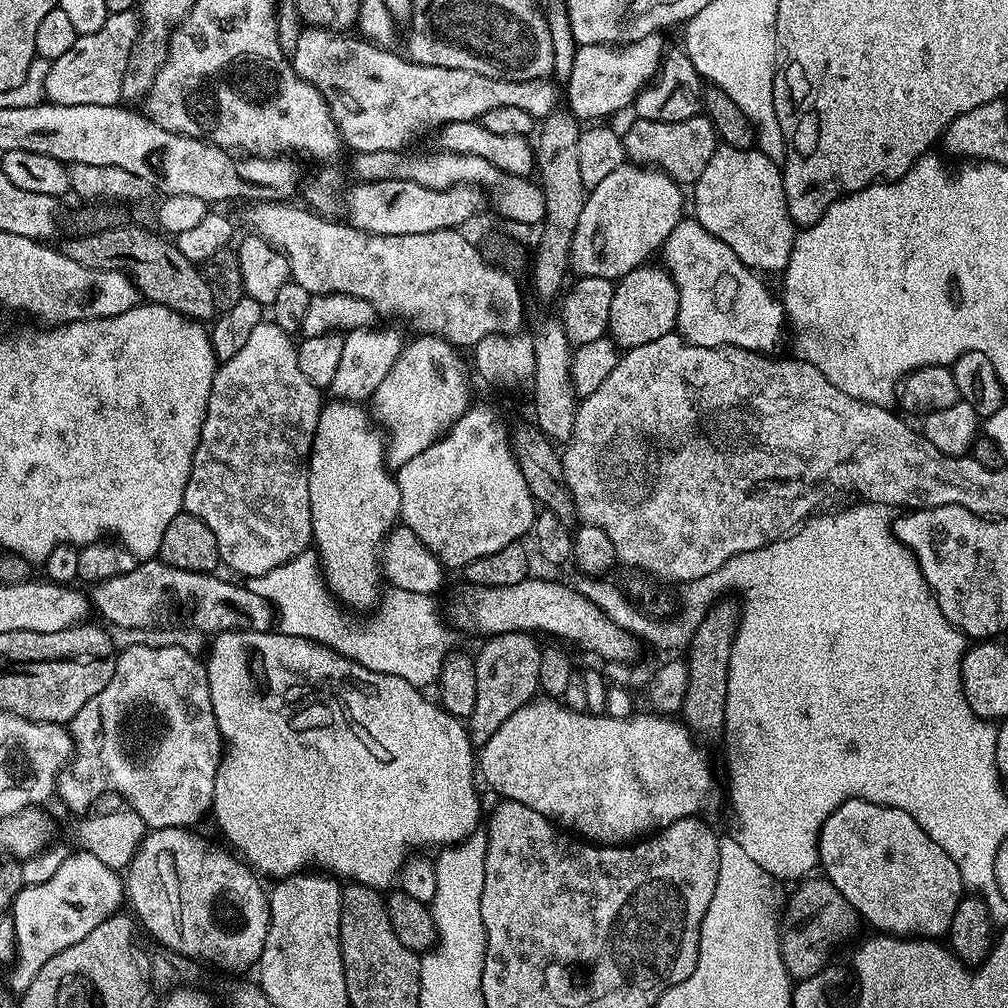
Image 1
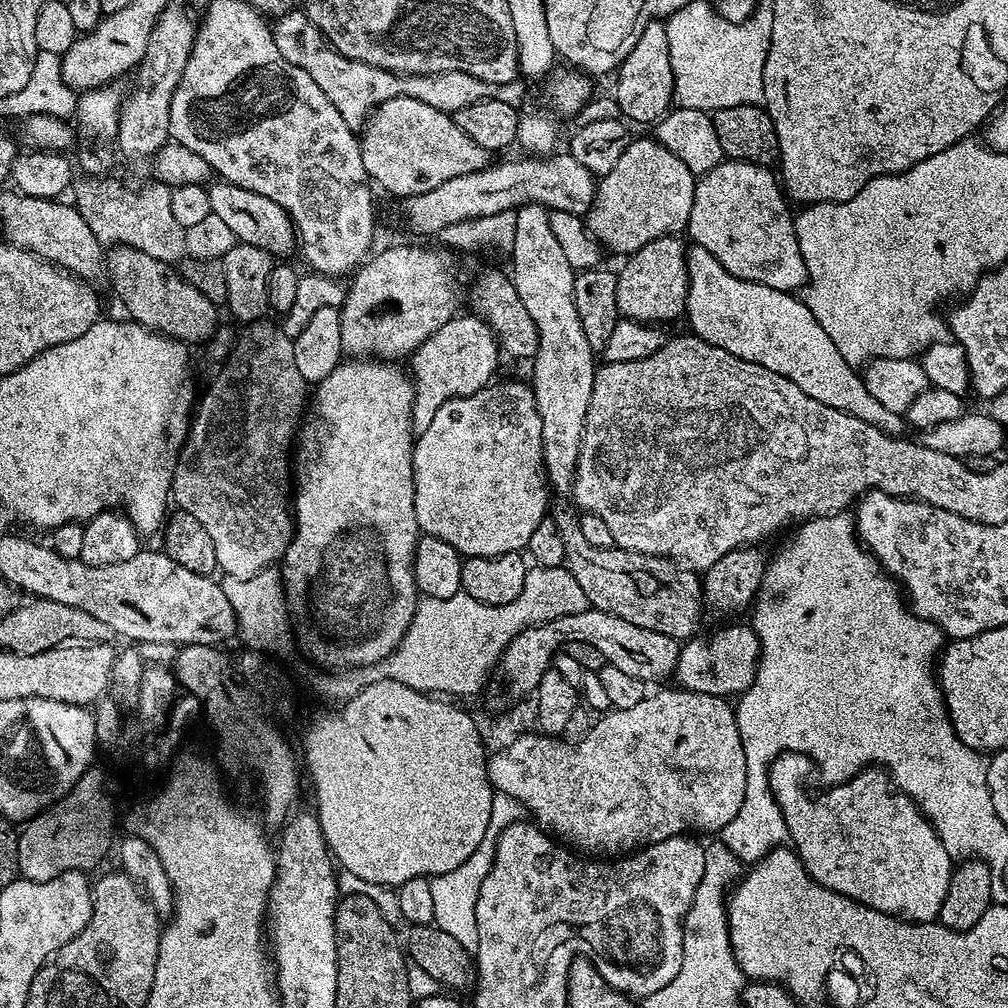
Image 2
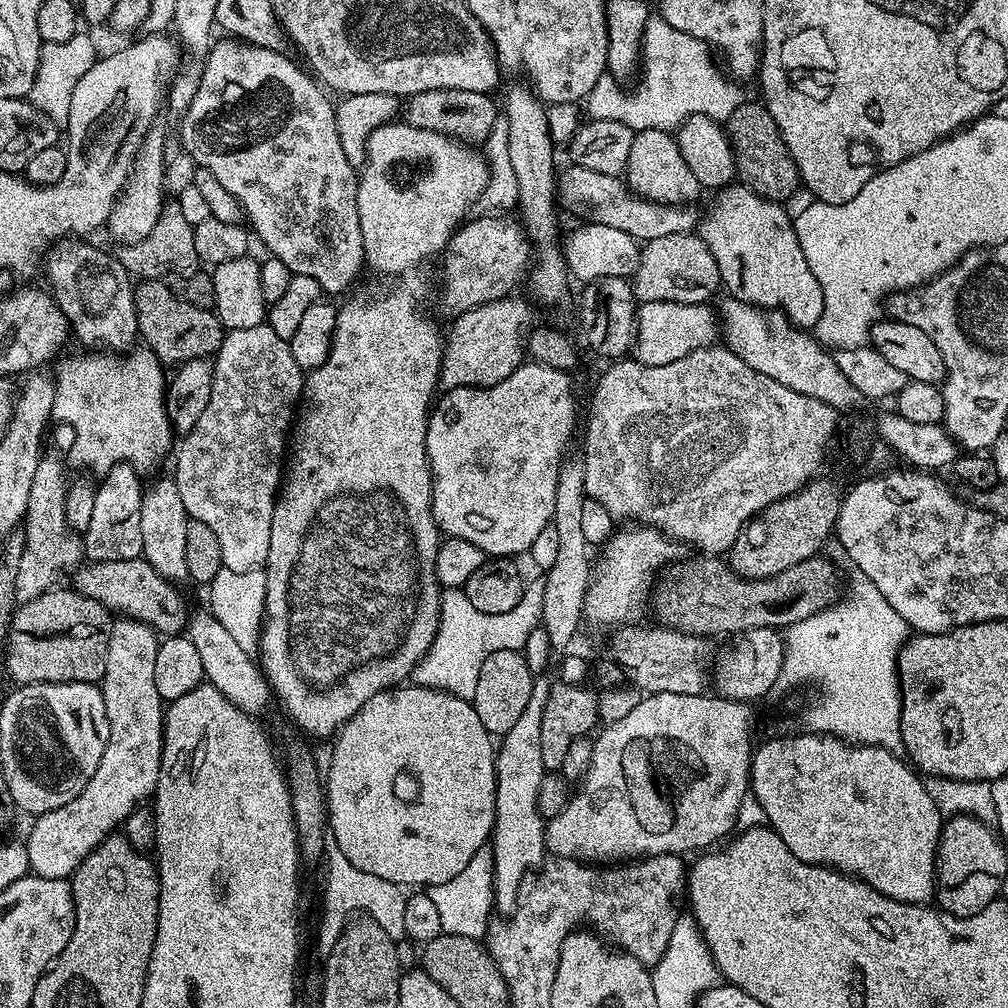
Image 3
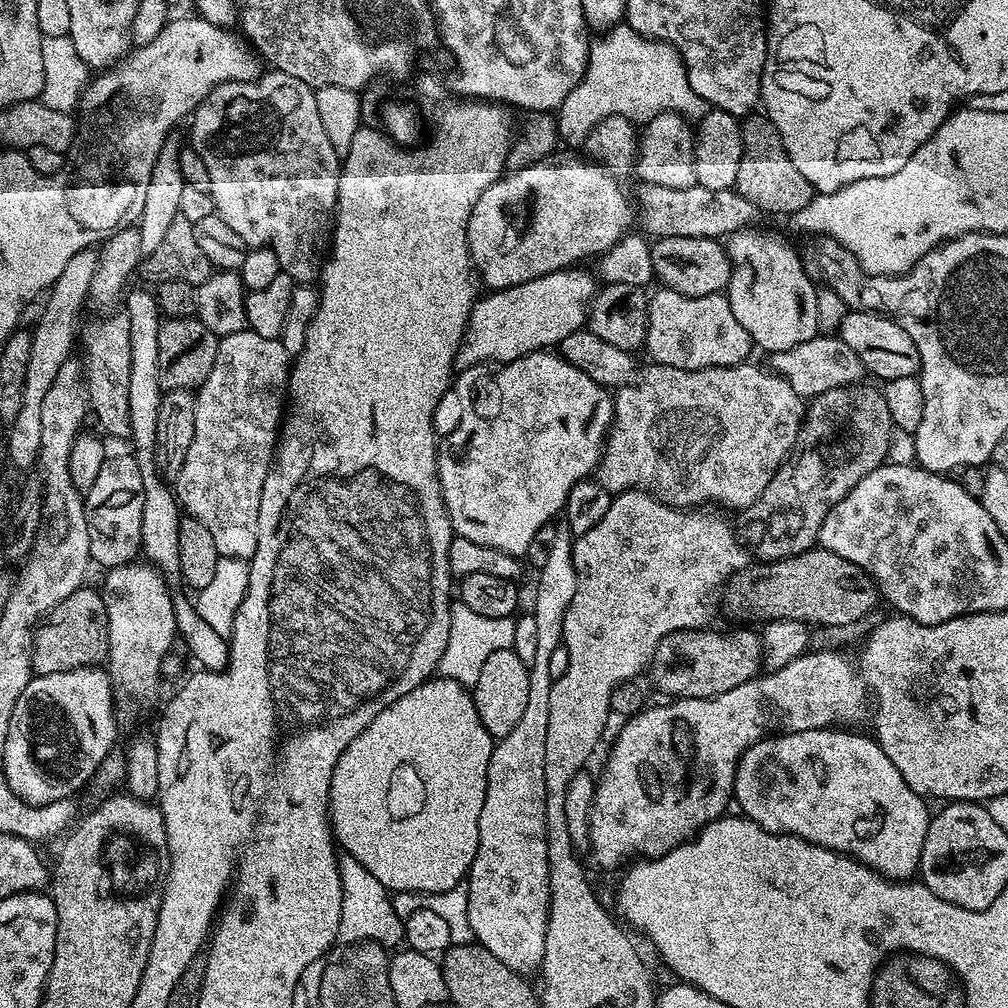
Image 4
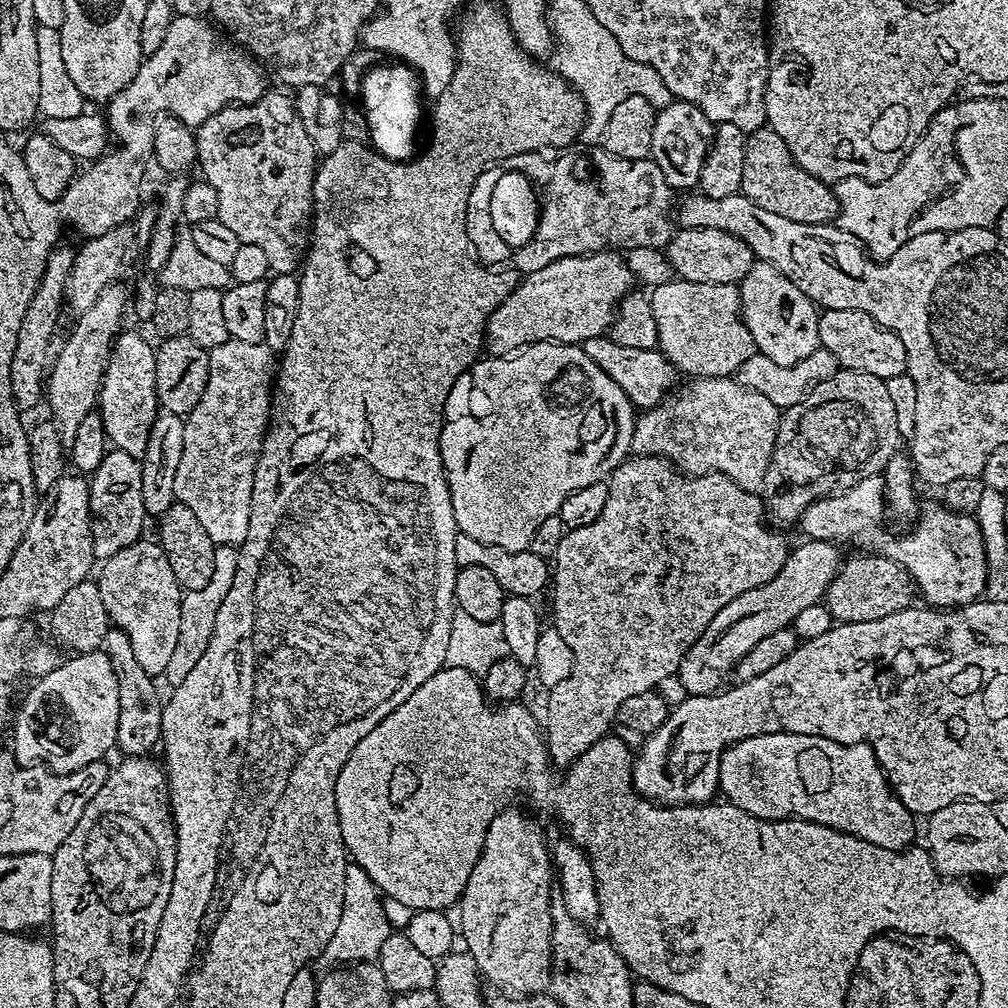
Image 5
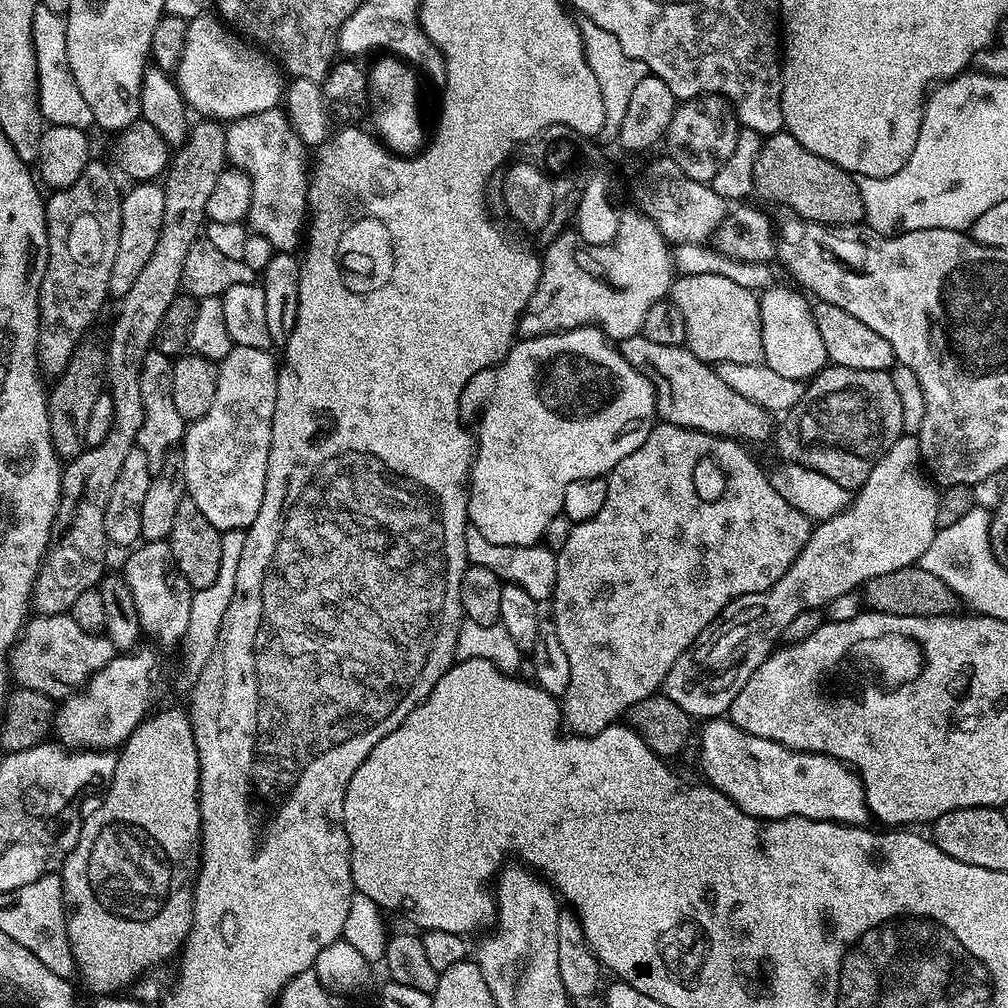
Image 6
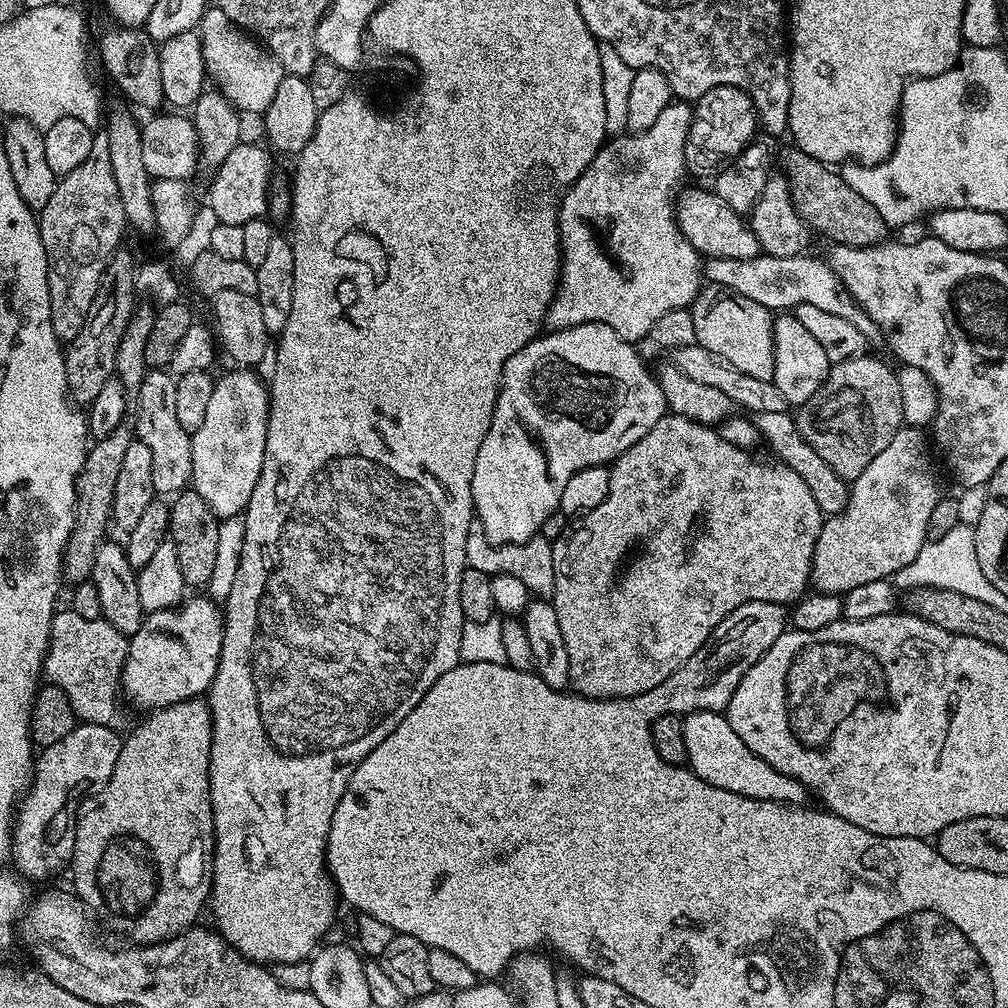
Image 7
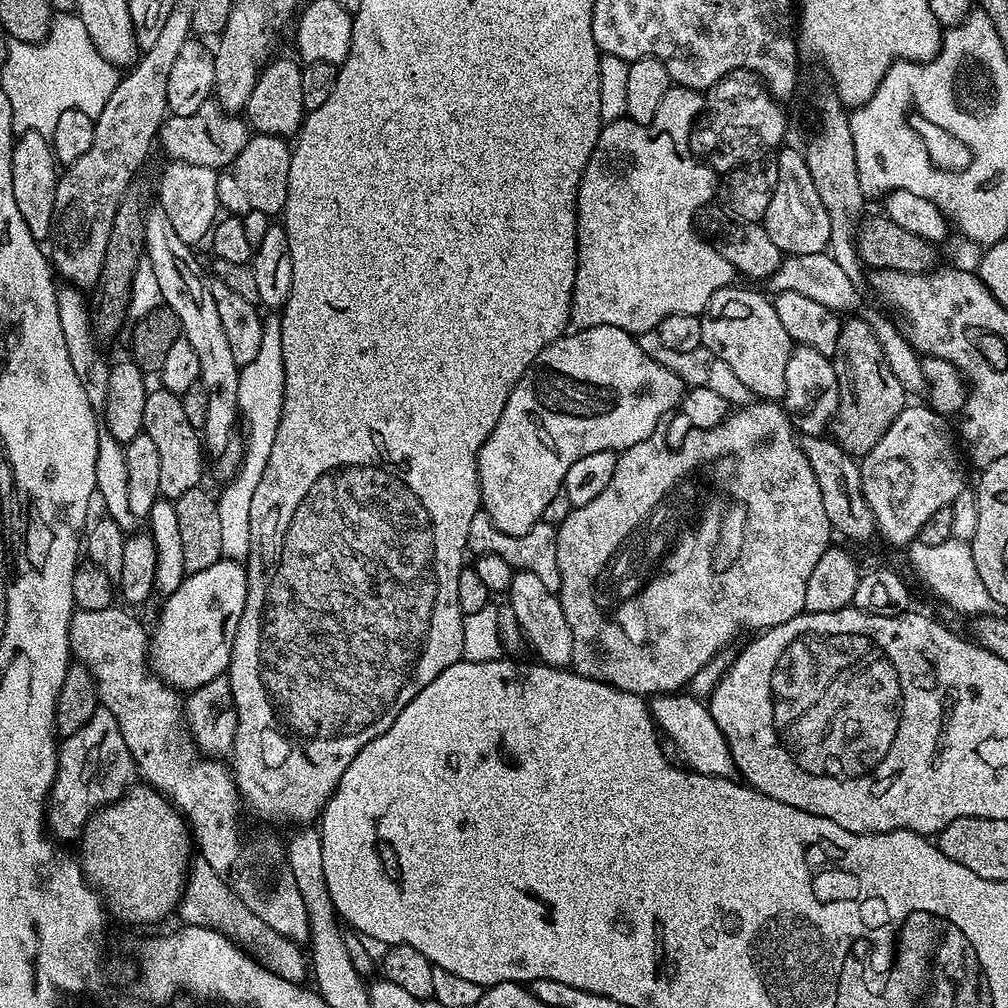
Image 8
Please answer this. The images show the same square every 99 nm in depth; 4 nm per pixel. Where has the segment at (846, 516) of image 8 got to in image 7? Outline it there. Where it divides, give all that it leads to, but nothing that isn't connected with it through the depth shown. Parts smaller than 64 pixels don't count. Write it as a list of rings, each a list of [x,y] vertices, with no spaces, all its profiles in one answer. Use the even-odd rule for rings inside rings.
[[[788,410],[757,412],[754,419],[758,430],[764,436],[764,444],[772,447],[772,452],[776,455],[773,457],[790,470],[794,470],[794,474],[798,474],[798,478],[802,478],[806,482],[806,486],[810,489],[812,497],[816,500],[823,515],[840,515],[848,505],[849,485],[840,475],[831,470],[829,463],[824,458],[819,457],[818,452],[806,442],[806,438],[802,438],[796,425],[795,415]]]

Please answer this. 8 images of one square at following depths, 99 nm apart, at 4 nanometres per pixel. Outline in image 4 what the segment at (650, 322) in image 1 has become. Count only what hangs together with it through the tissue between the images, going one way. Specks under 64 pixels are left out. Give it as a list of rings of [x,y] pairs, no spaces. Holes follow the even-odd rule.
[[[662,238],[652,244],[652,271],[665,288],[683,296],[705,296],[727,289],[732,263],[727,247],[719,239]]]

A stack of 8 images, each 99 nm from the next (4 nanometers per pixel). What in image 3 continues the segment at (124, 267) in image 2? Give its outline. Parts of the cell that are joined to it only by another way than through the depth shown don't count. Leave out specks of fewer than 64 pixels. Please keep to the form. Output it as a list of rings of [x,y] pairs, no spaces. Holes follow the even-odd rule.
[[[145,280],[135,289],[138,332],[145,340],[147,351],[153,352],[165,366],[179,366],[191,359],[215,357],[224,341],[226,329],[215,311],[190,306],[178,298],[167,283]],[[141,287],[141,288],[140,288]]]

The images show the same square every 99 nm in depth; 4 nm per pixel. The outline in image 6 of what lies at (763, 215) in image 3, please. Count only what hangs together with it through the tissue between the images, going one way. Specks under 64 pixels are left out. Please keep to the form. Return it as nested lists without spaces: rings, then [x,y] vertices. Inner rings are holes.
[[[768,287],[758,296],[762,318],[763,363],[768,364],[770,370],[782,374],[782,378],[808,382],[829,363],[826,346],[822,343],[822,334],[818,334],[812,313],[813,305],[808,304],[809,297],[795,287],[778,287]]]

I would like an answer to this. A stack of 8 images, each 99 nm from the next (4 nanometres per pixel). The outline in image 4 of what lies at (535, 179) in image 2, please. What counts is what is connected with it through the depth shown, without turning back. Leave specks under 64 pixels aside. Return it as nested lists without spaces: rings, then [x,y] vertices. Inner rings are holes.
[[[641,183],[640,202],[638,198],[638,224],[642,229],[643,235],[648,238],[661,240],[662,238],[727,238],[734,232],[740,232],[743,228],[751,228],[757,222],[758,213],[746,198],[742,198],[735,190],[706,190],[702,187],[683,188],[674,190],[666,186],[654,186],[653,184]]]

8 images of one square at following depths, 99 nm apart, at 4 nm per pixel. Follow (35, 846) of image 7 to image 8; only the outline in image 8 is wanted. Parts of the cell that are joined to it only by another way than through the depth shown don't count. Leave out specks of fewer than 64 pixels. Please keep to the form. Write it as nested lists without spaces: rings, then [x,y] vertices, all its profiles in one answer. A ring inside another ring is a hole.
[[[98,707],[77,733],[59,741],[56,754],[56,777],[46,805],[46,828],[57,841],[75,841],[83,833],[84,824],[97,808],[105,808],[119,800],[137,783],[136,763],[118,730],[118,718],[110,710]]]

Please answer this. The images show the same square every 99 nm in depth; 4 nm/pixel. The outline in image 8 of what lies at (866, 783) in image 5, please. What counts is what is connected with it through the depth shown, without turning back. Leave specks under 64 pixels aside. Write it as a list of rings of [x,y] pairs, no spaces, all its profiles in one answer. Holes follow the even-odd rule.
[[[684,694],[653,695],[650,700],[652,718],[657,729],[660,728],[665,737],[673,740],[679,752],[679,759],[693,772],[701,772],[704,776],[737,775],[736,763],[730,754],[730,746],[718,730],[718,722],[710,714],[707,703],[703,699],[695,700],[692,696]]]

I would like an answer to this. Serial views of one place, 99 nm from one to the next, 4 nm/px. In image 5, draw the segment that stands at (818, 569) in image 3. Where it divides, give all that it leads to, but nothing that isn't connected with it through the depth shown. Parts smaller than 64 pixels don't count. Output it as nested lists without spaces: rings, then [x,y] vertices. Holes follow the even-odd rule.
[[[852,556],[843,561],[834,582],[830,582],[826,605],[833,621],[874,622],[878,618],[890,618],[902,610],[913,607],[918,593],[912,576],[902,565],[889,556]]]

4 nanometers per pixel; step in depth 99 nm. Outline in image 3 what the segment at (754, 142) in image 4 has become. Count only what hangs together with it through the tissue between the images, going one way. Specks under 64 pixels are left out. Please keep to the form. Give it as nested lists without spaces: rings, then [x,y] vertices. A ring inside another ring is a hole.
[[[745,102],[740,104],[738,110],[734,110],[734,114],[730,114],[730,118],[726,122],[726,131],[728,140],[732,144],[732,153],[736,159],[736,171],[739,179],[747,187],[753,188],[759,196],[765,196],[767,200],[787,201],[787,196],[795,188],[798,188],[800,175],[796,169],[794,158],[790,158],[790,150],[778,130],[778,122],[774,122],[774,118],[770,118],[770,110],[767,106],[763,102],[756,102],[756,104]]]

